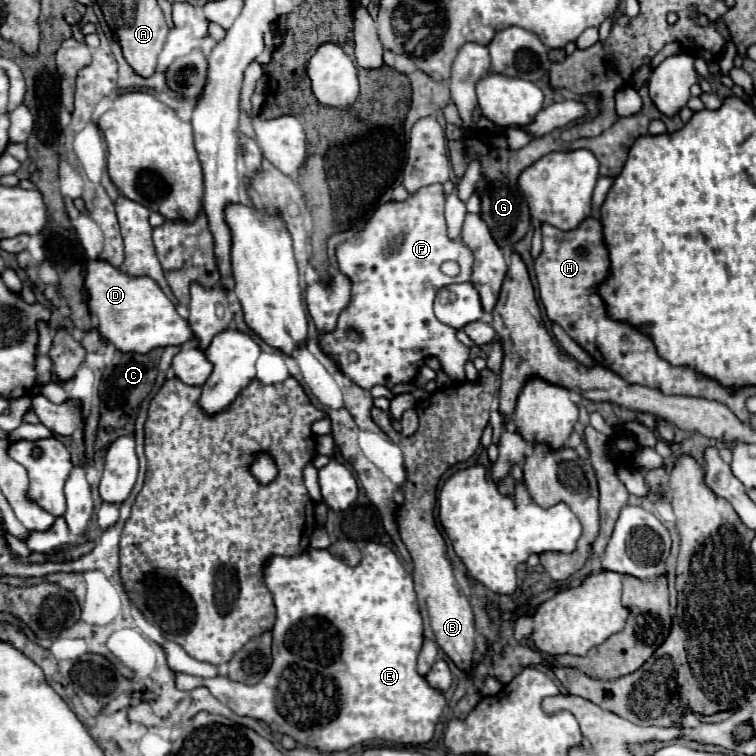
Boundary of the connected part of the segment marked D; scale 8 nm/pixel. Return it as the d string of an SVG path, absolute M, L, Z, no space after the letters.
M88 259L84 289L90 295L88 309L94 317L94 327L120 353L148 353L156 347L182 345L194 339L188 321L178 315L174 303L150 277L132 277L104 259Z

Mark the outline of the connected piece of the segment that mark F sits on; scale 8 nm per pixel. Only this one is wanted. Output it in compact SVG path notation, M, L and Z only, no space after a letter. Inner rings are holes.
M428 185L402 203L380 205L364 231L342 243L336 251L338 269L352 281L352 297L346 309L340 313L336 329L332 333L320 335L320 345L338 363L342 373L346 373L362 389L372 389L374 385L384 385L390 389L398 383L410 383L416 379L414 371L418 371L420 363L428 357L438 357L444 373L452 381L466 379L464 363L468 361L468 347L456 339L456 329L436 319L432 309L436 291L440 287L470 281L474 261L472 251L464 243L448 239L444 201L446 197L442 195L442 185ZM446 261L456 261L460 265L460 273L456 277L442 273L440 267Z

